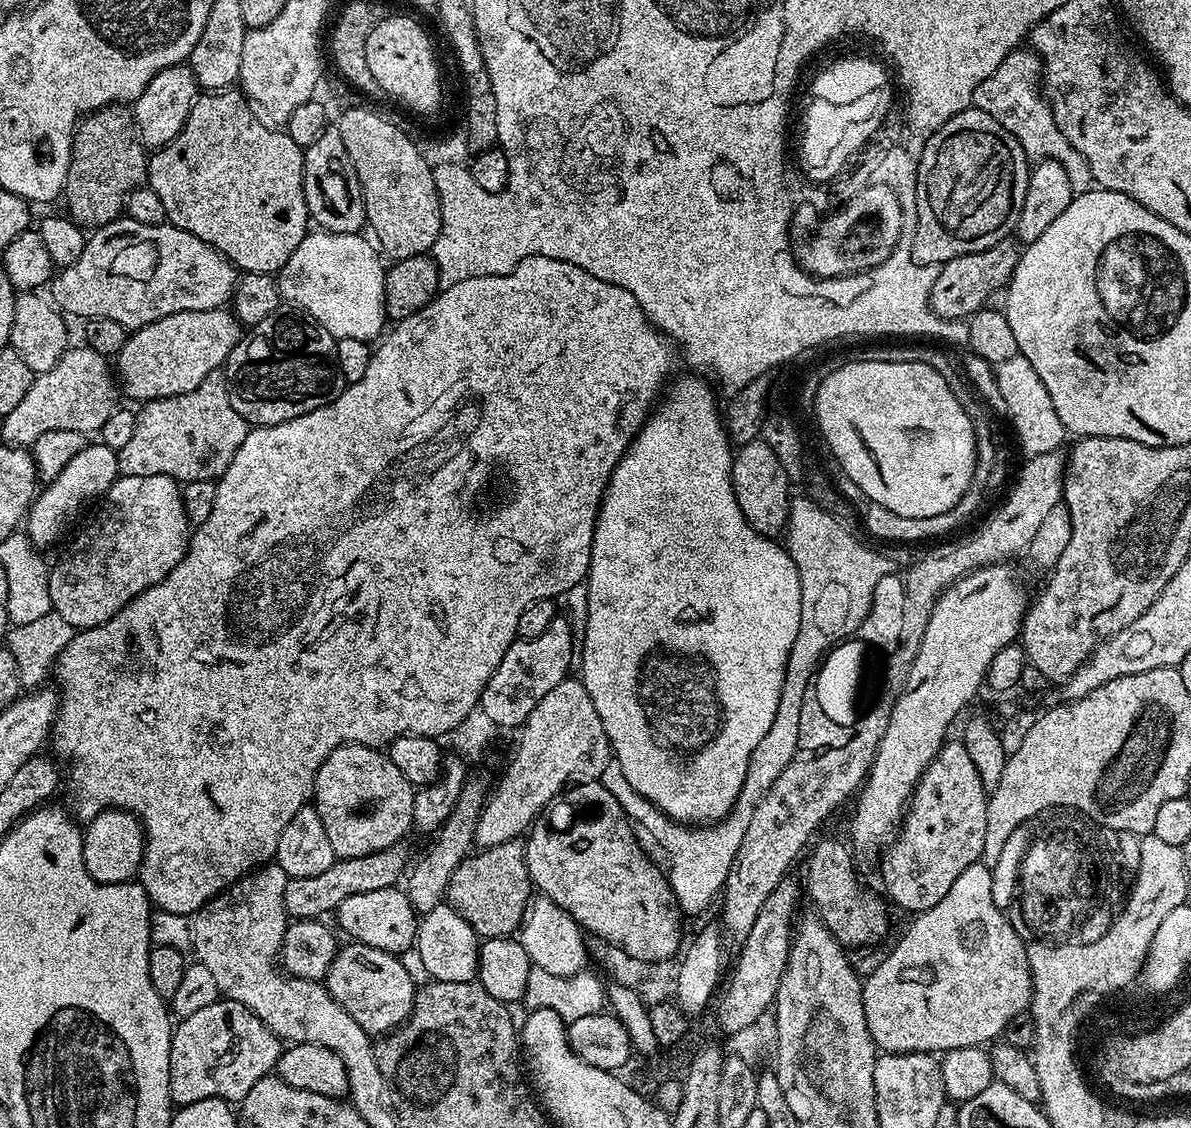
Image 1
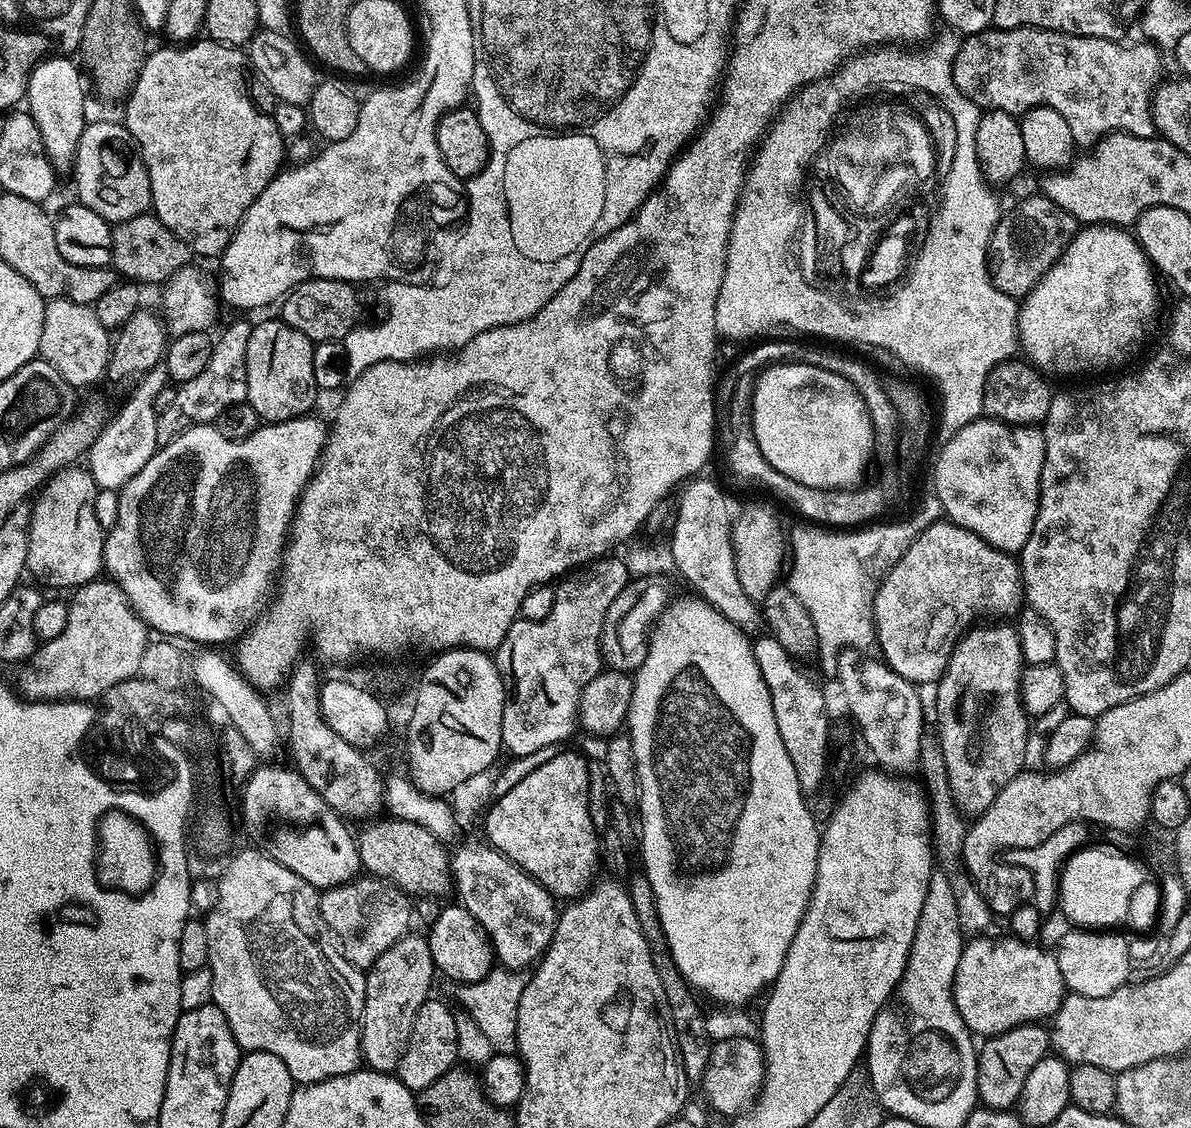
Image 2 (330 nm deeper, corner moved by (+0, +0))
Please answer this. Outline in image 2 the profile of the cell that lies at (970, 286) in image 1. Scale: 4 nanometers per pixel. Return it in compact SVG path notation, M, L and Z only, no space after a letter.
M1037 194L1018 201L997 220L988 243L988 277L993 286L1013 298L1027 296L1077 231L1078 221L1049 196Z

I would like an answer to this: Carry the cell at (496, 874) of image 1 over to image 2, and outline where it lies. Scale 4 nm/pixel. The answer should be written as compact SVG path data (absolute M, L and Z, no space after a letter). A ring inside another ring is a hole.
M380 818L371 826L361 828L364 829L358 832L360 867L369 877L386 880L412 898L420 895L444 896L453 891L449 849L430 830L423 829L414 822L393 818ZM372 826L373 828L368 828Z

